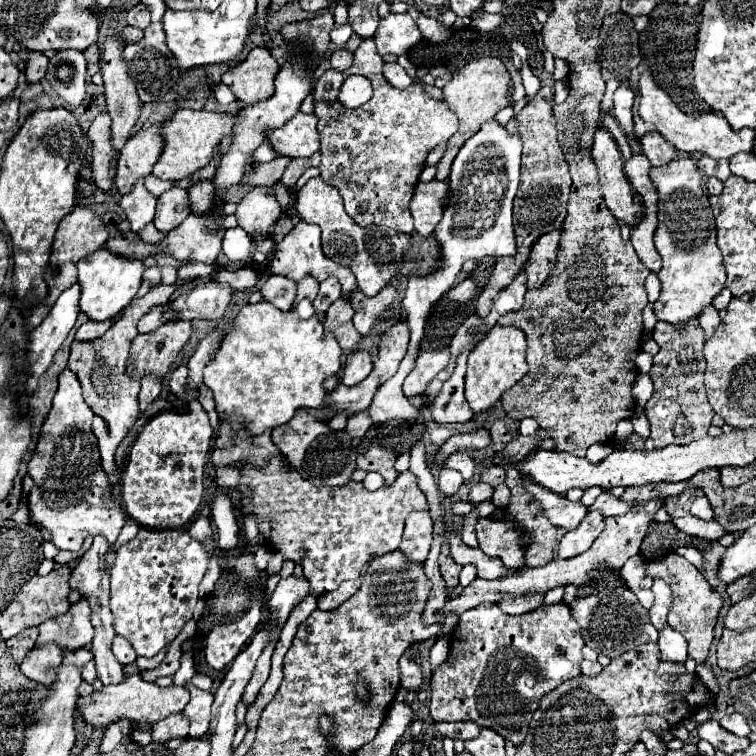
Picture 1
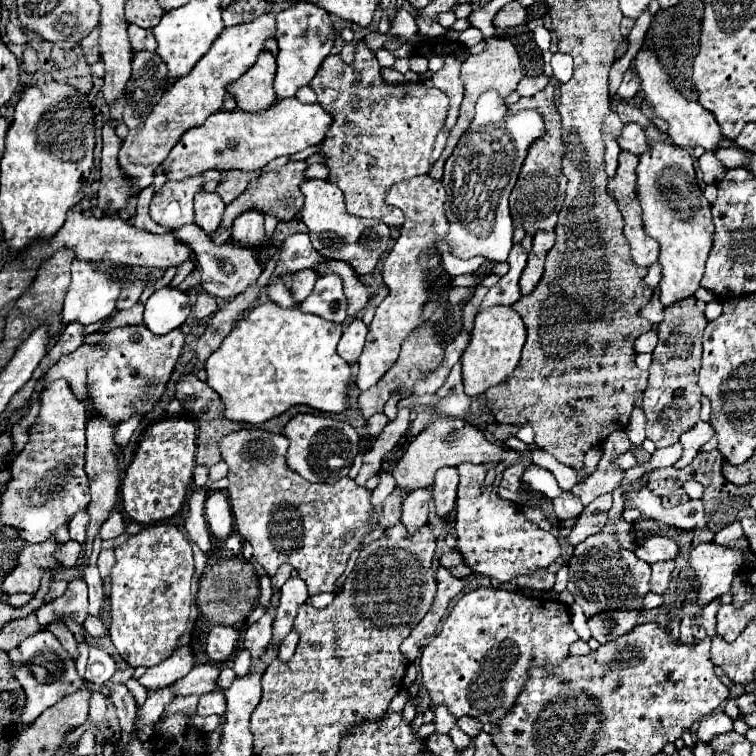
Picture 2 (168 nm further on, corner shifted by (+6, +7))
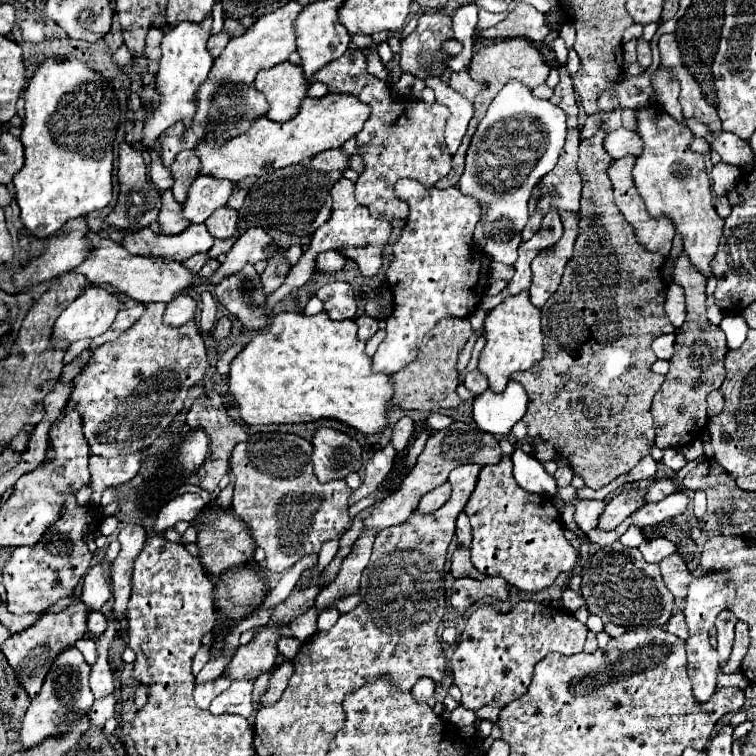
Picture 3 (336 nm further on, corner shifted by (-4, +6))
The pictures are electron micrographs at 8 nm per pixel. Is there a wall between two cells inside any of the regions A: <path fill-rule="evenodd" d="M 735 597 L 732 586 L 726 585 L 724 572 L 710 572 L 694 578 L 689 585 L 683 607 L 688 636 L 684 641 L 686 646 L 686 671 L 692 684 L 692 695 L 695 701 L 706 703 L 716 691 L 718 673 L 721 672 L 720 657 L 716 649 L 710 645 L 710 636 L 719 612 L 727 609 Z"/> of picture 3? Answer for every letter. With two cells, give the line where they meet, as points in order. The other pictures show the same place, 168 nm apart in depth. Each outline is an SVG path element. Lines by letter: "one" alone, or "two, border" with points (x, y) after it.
A: one

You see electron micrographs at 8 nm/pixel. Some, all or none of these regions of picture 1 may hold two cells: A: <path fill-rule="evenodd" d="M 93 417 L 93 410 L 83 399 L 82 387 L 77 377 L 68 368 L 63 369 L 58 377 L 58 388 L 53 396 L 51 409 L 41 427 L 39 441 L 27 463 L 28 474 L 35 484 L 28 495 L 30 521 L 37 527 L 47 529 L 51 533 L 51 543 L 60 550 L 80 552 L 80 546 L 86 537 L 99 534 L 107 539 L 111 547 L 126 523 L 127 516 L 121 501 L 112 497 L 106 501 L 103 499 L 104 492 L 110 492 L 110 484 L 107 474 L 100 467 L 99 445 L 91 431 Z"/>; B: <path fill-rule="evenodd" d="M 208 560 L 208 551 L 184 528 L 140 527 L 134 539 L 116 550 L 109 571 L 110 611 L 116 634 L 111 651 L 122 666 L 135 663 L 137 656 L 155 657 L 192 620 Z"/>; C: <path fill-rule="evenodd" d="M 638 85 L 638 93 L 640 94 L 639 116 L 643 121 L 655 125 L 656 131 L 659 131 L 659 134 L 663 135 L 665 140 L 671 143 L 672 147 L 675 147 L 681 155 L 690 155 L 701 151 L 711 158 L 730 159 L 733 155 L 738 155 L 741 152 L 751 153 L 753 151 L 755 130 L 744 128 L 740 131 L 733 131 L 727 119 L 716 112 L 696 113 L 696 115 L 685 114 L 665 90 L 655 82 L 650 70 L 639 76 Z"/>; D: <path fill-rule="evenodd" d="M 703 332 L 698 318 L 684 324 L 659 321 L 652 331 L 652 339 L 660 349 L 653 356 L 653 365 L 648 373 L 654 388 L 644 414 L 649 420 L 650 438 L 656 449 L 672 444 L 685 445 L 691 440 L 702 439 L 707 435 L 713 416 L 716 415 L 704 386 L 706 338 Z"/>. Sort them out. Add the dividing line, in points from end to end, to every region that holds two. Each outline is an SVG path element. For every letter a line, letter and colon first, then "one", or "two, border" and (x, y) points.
A: one
B: two, border (116, 635), (122, 636), (138, 655)
C: one
D: one

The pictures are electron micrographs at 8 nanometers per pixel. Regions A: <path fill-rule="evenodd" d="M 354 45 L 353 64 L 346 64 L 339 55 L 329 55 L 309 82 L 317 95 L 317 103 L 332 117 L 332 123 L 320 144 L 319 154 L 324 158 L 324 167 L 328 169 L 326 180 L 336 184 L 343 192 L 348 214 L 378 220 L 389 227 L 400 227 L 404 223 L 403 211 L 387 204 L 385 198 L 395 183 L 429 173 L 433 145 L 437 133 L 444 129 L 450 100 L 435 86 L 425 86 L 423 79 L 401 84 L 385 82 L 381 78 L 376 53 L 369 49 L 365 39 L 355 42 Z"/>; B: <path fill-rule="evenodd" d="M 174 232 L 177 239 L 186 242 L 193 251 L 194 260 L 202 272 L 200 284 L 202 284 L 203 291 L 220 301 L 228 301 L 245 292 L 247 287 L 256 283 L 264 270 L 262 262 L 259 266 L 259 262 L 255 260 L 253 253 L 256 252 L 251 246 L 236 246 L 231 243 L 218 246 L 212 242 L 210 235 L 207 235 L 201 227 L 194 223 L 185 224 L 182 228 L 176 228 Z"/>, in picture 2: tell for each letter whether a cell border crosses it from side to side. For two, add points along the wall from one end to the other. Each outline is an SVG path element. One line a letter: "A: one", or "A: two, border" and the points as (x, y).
A: one
B: one

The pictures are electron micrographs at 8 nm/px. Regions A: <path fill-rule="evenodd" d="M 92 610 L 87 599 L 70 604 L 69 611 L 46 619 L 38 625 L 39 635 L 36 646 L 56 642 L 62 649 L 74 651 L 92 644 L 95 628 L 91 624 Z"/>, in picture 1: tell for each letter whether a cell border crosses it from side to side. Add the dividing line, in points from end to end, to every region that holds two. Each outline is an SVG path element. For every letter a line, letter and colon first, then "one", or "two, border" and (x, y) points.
A: one

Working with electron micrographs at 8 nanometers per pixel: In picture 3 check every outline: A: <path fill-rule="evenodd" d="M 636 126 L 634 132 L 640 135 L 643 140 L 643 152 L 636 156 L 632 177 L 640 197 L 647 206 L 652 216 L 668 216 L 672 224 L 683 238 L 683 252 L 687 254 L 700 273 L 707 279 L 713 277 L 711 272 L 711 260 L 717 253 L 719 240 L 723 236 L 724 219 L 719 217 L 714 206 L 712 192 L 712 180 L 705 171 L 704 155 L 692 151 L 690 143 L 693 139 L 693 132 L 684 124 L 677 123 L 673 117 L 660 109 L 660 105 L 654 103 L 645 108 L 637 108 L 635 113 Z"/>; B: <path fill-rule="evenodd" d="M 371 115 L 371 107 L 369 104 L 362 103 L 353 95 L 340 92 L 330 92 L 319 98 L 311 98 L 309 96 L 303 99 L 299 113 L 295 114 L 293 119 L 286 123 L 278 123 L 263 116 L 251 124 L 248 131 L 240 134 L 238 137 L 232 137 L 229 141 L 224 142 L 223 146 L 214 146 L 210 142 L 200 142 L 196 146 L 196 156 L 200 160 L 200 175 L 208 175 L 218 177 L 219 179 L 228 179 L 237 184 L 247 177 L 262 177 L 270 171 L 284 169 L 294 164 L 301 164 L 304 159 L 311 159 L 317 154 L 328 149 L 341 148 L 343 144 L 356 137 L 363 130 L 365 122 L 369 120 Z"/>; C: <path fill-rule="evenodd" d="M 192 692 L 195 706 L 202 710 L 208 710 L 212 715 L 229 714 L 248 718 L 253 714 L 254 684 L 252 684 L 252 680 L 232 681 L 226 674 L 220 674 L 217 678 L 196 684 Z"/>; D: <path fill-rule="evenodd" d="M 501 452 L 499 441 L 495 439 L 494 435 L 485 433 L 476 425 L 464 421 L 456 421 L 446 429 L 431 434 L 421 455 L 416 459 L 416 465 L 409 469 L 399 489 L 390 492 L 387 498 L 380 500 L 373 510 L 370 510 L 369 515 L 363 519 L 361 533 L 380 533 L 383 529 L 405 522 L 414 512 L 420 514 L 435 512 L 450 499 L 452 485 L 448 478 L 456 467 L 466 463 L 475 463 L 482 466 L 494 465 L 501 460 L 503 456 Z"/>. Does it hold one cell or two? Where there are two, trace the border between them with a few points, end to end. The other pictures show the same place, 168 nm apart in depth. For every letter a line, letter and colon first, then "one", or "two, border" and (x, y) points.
A: one
B: one
C: two, border (232, 681), (209, 704), (208, 709)
D: two, border (448, 480), (429, 490), (418, 501), (416, 511)

